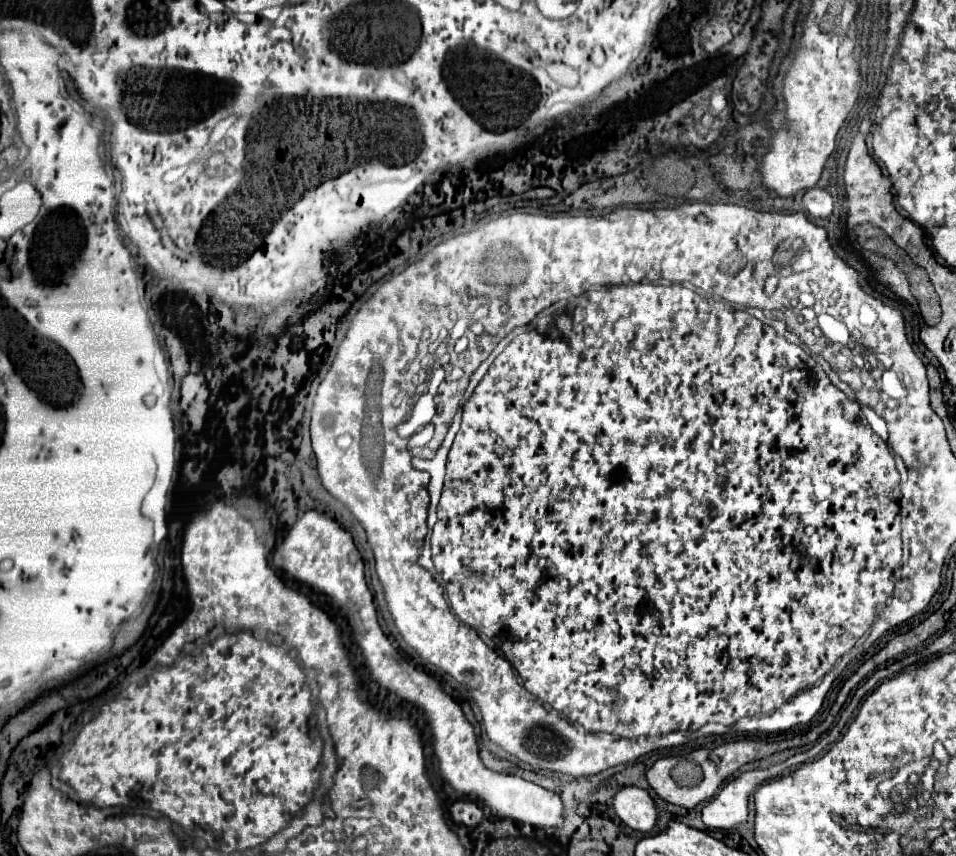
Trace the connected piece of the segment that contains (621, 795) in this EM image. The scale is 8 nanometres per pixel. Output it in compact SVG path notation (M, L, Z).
M637 786L621 788L613 796L615 814L633 830L649 832L657 822L657 808L647 790Z

